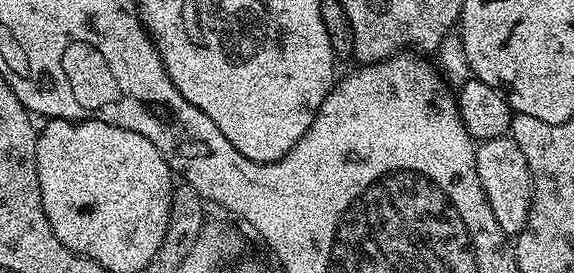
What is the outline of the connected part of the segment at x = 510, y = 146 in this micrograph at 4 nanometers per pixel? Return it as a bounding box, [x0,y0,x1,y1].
[476,137,534,236]

